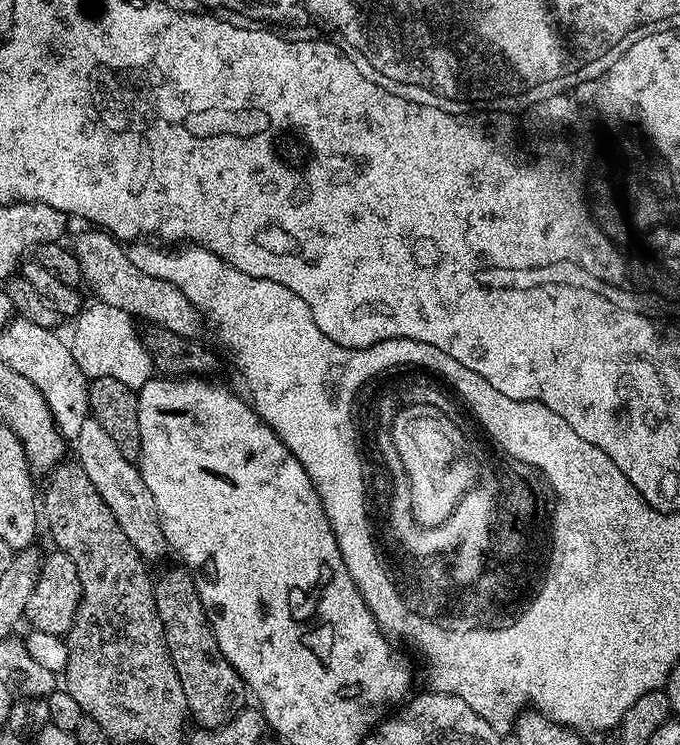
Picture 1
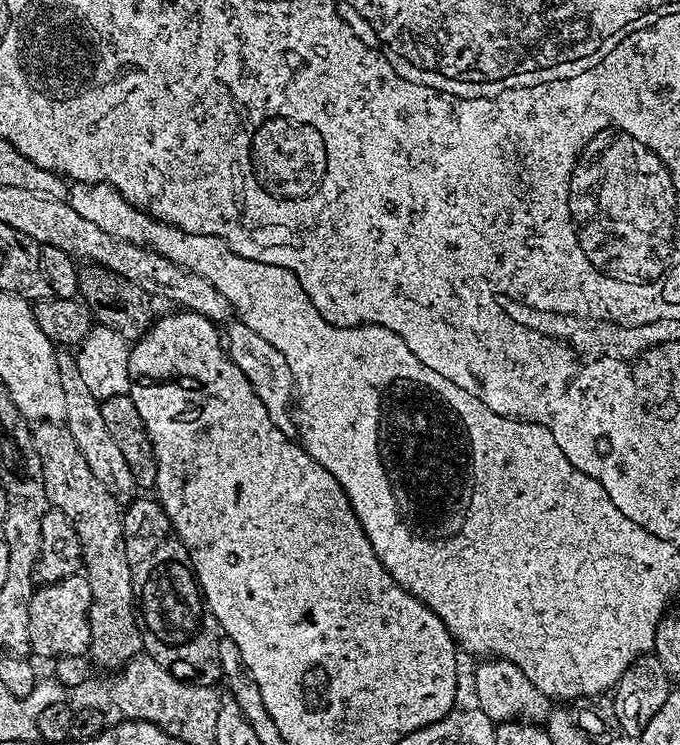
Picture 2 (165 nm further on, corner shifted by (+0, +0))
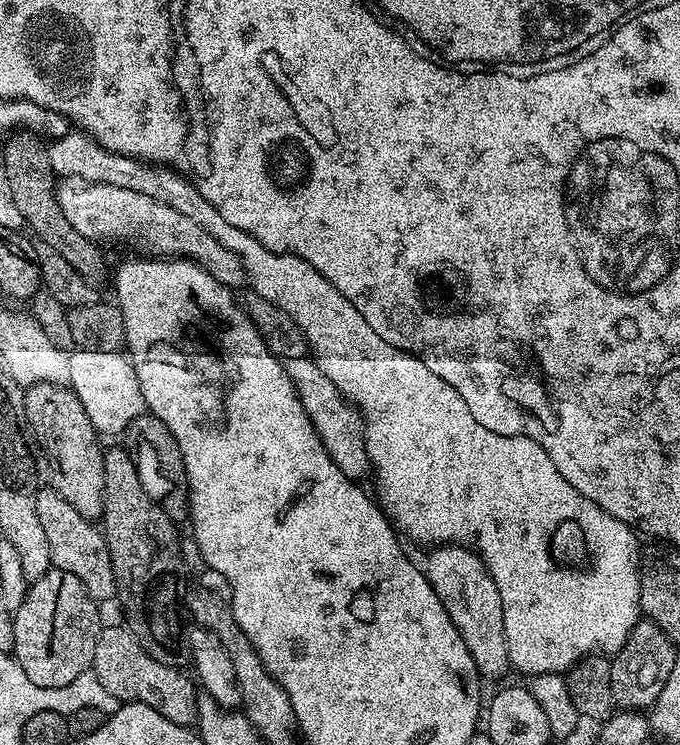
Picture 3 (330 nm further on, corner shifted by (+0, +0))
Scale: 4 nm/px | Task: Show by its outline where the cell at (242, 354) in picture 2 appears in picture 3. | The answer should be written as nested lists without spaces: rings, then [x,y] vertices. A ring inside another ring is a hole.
[[[308,356],[294,358],[287,361],[286,367],[288,377],[292,379],[296,393],[300,396],[302,410],[306,410],[306,414],[310,418],[322,446],[326,446],[326,454],[330,454],[334,466],[338,466],[338,470],[342,470],[342,474],[346,474],[346,478],[357,482],[363,481],[363,476],[369,475],[370,465],[368,451],[364,445],[364,418],[360,415],[360,411],[340,393],[338,386],[334,386],[334,382],[330,382],[330,378],[326,374],[322,374],[315,359]]]

